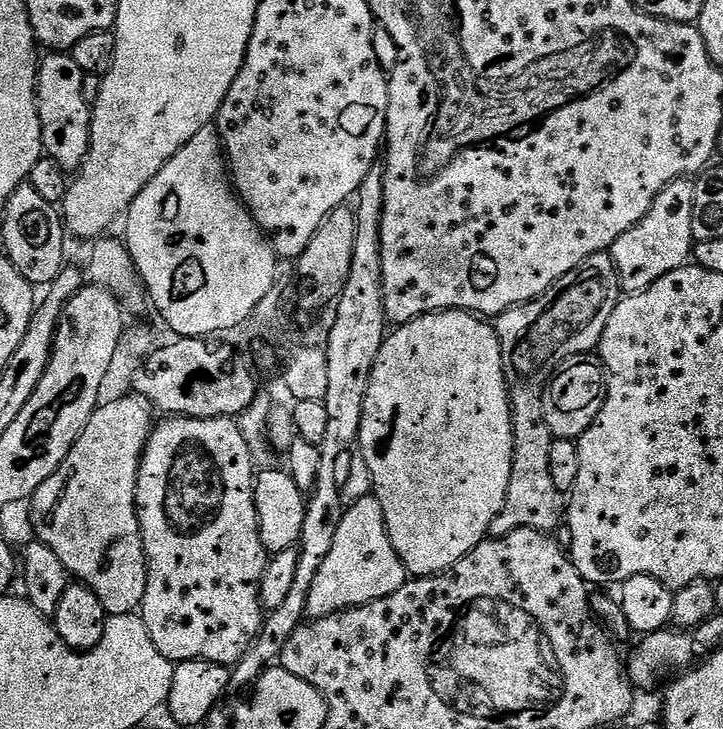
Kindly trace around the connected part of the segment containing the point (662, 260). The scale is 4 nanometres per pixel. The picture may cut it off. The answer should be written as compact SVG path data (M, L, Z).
M681 178L670 182L654 198L654 206L639 220L618 242L614 242L610 255L620 275L620 287L625 293L644 292L658 278L683 268L689 263L694 247L692 239L692 223L694 222L694 190L695 183L691 179Z

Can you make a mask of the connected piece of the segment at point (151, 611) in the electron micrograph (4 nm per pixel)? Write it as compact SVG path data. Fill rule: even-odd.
M173 416L157 423L148 435L148 444L144 448L144 457L140 460L140 469L136 475L136 513L140 523L140 537L144 543L144 556L148 559L148 581L144 603L138 612L144 621L146 630L150 630L150 638L154 638L154 646L166 659L179 662L182 660L205 660L235 666L246 654L246 650L256 640L260 628L264 625L265 609L260 607L260 583L266 570L270 553L262 546L262 538L258 530L258 514L254 506L254 457L246 446L246 438L242 434L239 423L227 416L218 418L188 418Z

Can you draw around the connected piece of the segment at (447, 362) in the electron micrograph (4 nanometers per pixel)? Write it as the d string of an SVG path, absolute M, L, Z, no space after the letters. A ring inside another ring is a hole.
M452 308L449 312L428 312L425 316L414 318L408 324L401 324L395 330L389 331L385 335L382 350L378 350L378 358L370 374L370 386L366 390L366 406L362 410L358 452L364 457L366 466L370 466L372 492L376 501L382 506L390 542L398 558L402 558L409 577L438 576L441 572L452 568L454 562L466 558L466 554L470 554L470 550L474 550L489 535L494 518L498 518L506 502L510 486L510 470L514 454L512 403L508 397L508 383L502 366L502 346L498 342L495 327L487 319Z

